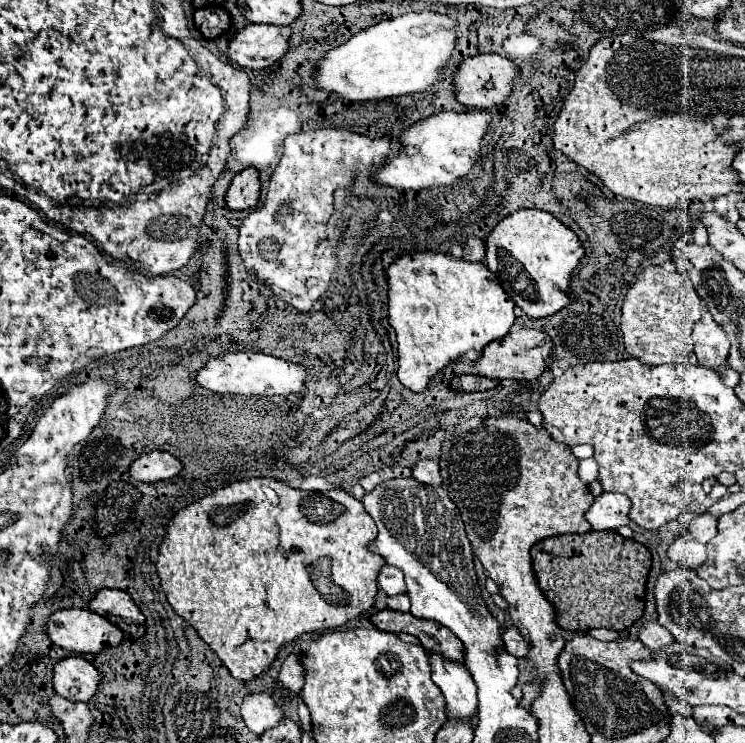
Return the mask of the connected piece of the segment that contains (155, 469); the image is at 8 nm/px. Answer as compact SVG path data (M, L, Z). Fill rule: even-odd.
M168 452L144 454L130 466L130 476L138 482L162 482L178 476L178 472L182 472L182 462Z

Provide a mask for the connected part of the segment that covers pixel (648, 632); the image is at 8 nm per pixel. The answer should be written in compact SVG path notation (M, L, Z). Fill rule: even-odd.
M644 622L640 626L638 640L642 640L650 650L660 650L660 648L676 642L674 636L664 626L660 626L658 622Z

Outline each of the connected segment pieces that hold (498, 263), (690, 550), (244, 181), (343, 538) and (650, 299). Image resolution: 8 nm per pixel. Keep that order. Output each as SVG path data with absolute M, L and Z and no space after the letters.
M518 210L492 230L486 238L486 264L492 274L496 274L502 288L506 288L508 296L516 302L518 308L526 312L528 318L544 318L560 312L570 306L576 298L572 294L572 270L584 258L584 246L576 232L564 226L560 220L550 218L550 214L542 210Z
M678 538L674 540L668 558L684 568L696 568L698 564L702 564L702 560L706 560L706 546L688 538Z
M246 168L232 178L226 192L226 204L232 210L246 210L256 206L260 200L260 172L256 168Z
M250 478L244 482L234 482L226 488L220 488L212 492L210 496L204 496L202 500L186 506L182 512L178 512L174 518L174 524L170 524L170 532L166 534L166 540L162 542L156 568L160 574L160 584L172 608L198 630L202 640L210 644L210 648L218 654L218 658L226 664L226 668L232 672L236 680L250 682L252 678L258 678L264 672L268 672L274 660L278 658L278 652L282 650L282 646L286 646L294 638L300 638L302 634L314 632L314 630L340 628L346 622L360 618L362 614L370 614L374 610L374 602L378 594L378 572L386 564L386 560L380 554L374 554L368 550L376 534L378 534L376 524L372 516L364 510L364 504L344 490L308 492L308 490L286 486L284 482L276 478Z
M648 266L636 280L636 284L626 294L624 306L622 306L622 340L626 350L638 358L644 364L658 366L658 364L682 364L694 354L694 342L692 342L692 328L694 322L702 316L702 300L696 294L694 288L690 288L690 280L682 274L670 274L666 270L660 270L660 266Z

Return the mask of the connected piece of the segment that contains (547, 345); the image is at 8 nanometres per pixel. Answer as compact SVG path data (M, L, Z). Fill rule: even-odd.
M522 328L518 332L512 332L510 336L504 336L502 340L490 342L482 350L482 356L476 360L476 366L478 366L480 374L488 376L488 378L498 378L498 380L512 378L512 380L532 382L532 380L538 380L546 368L550 368L552 352L554 352L554 344L552 344L550 336L546 336L546 332Z

